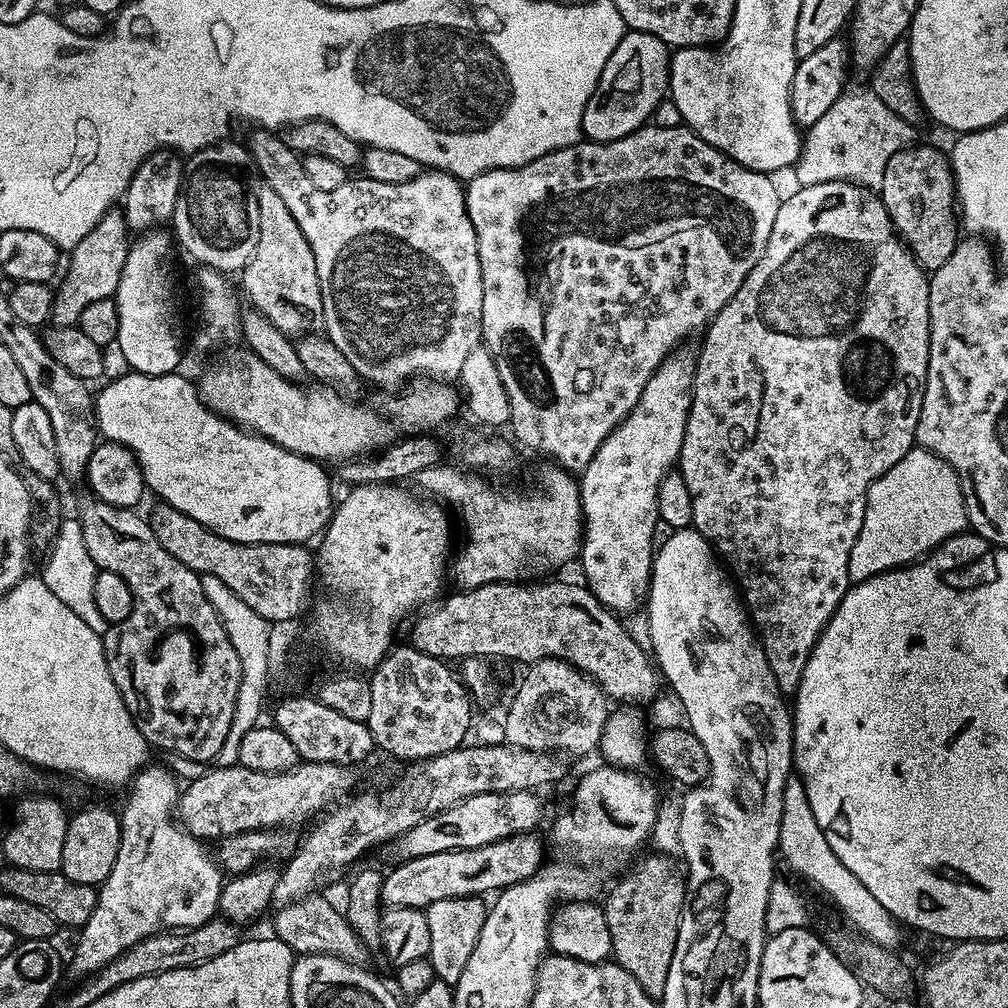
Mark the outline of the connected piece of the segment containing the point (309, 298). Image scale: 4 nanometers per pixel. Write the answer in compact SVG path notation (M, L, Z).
M267 186L258 190L258 246L254 246L254 254L244 265L243 276L248 304L288 337L311 336L323 329L322 290L310 242L306 242L306 234L294 222L286 202Z

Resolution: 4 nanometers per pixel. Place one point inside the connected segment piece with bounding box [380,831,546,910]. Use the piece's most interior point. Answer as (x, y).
(418, 882)

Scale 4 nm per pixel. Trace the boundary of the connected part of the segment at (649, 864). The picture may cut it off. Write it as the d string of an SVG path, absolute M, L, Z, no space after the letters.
M644 856L612 889L608 892L608 897L602 900L604 917L606 918L606 930L610 930L610 942L612 950L610 953L611 959L622 966L622 970L626 970L626 974L630 974L630 978L634 978L634 982L638 982L638 986L642 986L642 990L646 990L646 994L650 994L653 998L659 996L666 990L666 974L670 974L670 958L674 958L674 946L678 938L678 922L682 914L682 906L684 905L684 890L686 887L685 881L682 879L681 869L668 856Z

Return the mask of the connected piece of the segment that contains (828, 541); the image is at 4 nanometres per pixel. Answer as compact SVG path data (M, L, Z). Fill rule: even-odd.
M827 180L818 186L797 187L795 191L793 196L785 195L781 199L778 218L774 218L774 230L770 230L770 242L766 242L766 250L762 258L758 258L758 266L746 274L746 282L738 286L738 294L722 306L703 333L704 345L698 348L692 405L688 411L686 434L678 461L678 470L692 499L691 527L709 540L719 559L729 569L736 568L734 580L742 593L742 603L760 645L764 647L766 662L770 662L770 670L784 694L795 693L812 647L848 593L850 550L854 550L858 530L862 530L862 518L866 518L866 498L870 486L882 478L886 470L898 466L898 462L902 462L902 458L916 444L916 427L928 377L928 347L932 329L928 305L929 277L912 257L908 245L900 239L883 199L873 189L850 180Z

